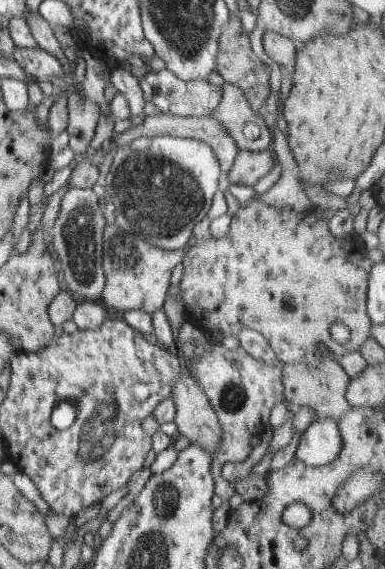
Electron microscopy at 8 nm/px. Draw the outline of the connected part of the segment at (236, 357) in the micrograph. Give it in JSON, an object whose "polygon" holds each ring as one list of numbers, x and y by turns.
{"polygon":[[217,344,201,357,193,357,186,361,181,357,183,367,188,369,191,366,196,374,197,382,202,386,211,406,215,409,219,424,224,432,221,438,219,449,211,455,212,464,210,466,211,476,214,482,214,491,222,499,222,504,214,508,213,536,217,537,225,529,230,510,230,498,236,493,233,485,221,476,221,464,225,462,243,462,247,454,251,454,251,440,255,434,264,432,271,409,275,404,279,404,284,399,282,368,284,364,264,364,260,360,247,354,240,346,235,351]]}

